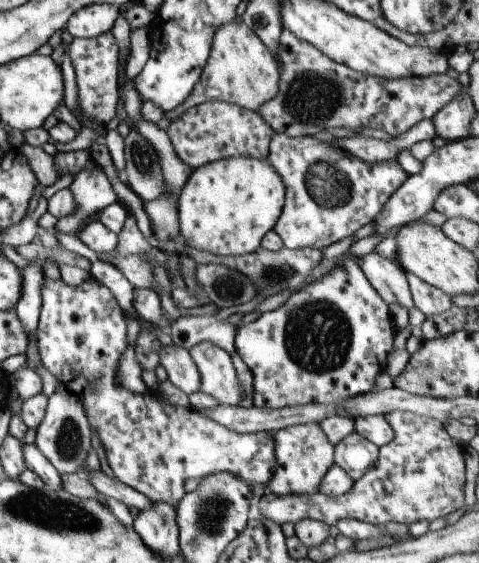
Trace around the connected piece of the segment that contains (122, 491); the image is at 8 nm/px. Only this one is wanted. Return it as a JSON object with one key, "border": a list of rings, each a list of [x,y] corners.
{"border":[[[101,469],[88,473],[88,481],[98,493],[104,494],[105,497],[110,496],[122,501],[128,508],[135,506],[139,511],[144,511],[151,506],[151,501],[144,494],[115,481],[108,474],[104,474]]]}

